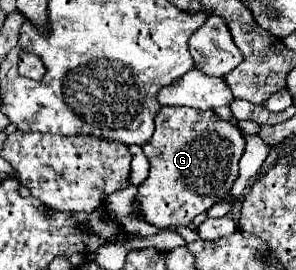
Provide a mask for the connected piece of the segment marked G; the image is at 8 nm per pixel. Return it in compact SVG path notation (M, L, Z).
M161 108L155 116L155 132L147 144L143 144L143 152L149 158L149 176L137 188L135 200L143 220L159 230L163 228L179 228L193 222L193 218L201 212L207 212L215 202L229 194L233 182L239 176L239 160L245 150L245 138L237 124L231 120L219 118L213 110L195 110L195 108Z

